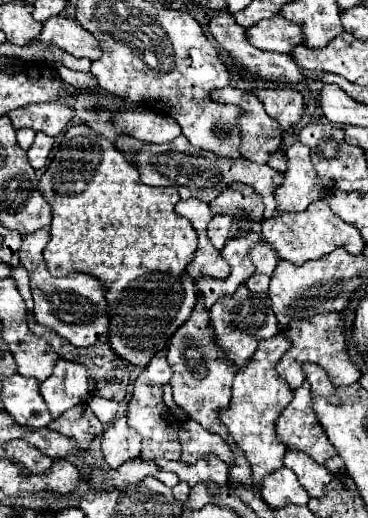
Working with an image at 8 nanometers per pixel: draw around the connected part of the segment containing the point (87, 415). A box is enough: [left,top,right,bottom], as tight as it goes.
[47,403,103,453]

